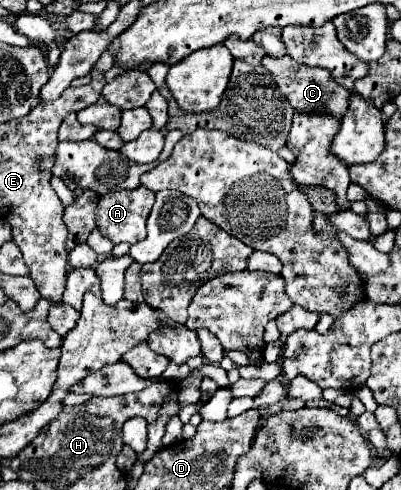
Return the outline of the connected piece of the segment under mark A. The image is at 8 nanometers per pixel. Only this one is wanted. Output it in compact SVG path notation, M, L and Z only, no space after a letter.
M145 186L135 190L117 190L99 196L97 202L97 228L103 236L119 242L135 244L145 240L145 220L153 208L155 194Z

